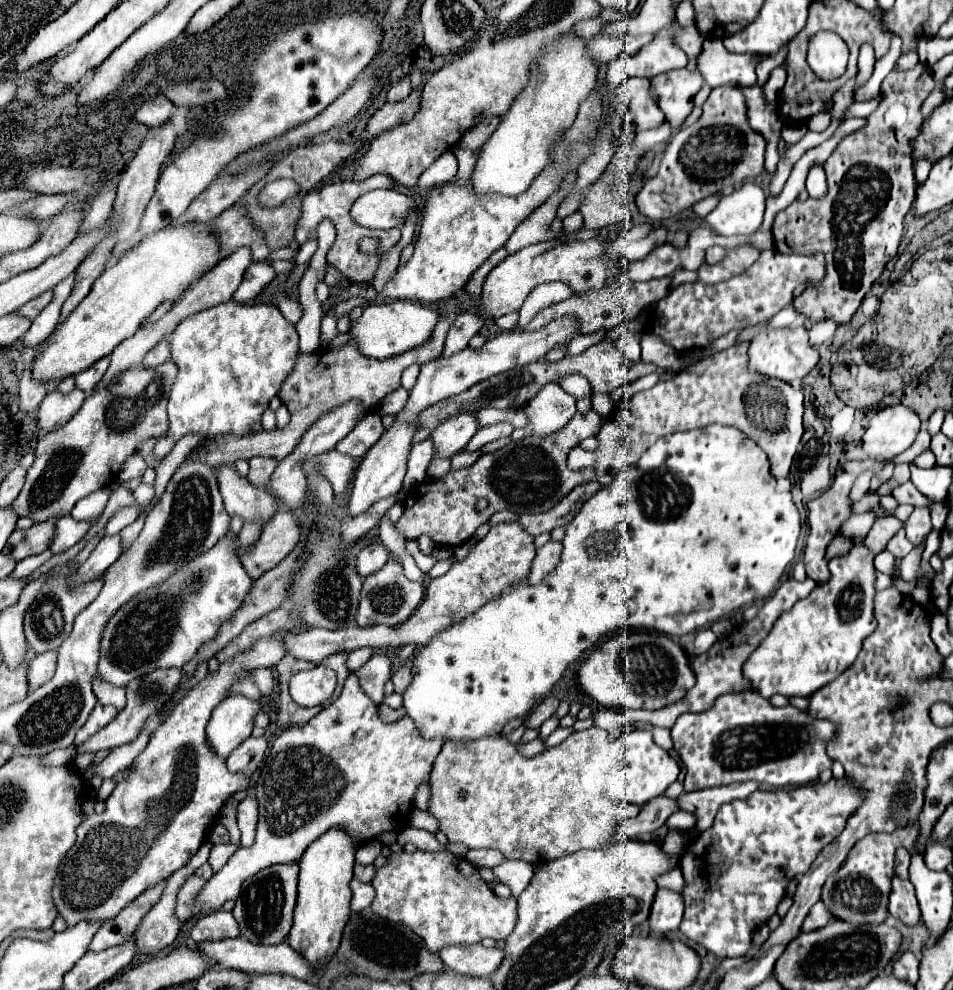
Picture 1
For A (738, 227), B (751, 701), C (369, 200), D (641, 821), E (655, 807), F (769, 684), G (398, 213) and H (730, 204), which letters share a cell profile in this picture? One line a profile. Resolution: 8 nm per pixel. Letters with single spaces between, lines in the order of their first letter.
A H
B
C G
D E
F

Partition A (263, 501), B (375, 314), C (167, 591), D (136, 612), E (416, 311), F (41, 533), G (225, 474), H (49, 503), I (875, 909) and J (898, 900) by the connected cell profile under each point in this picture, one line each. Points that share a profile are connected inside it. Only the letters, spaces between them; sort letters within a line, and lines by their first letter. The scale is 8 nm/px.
A G
B E
C D
F
H
I
J

